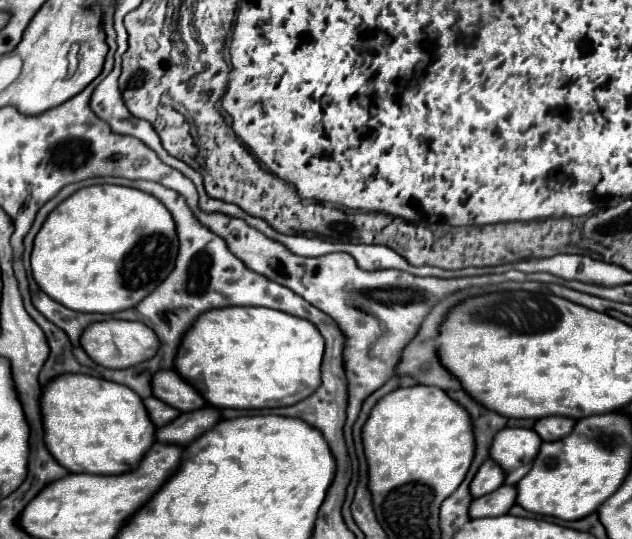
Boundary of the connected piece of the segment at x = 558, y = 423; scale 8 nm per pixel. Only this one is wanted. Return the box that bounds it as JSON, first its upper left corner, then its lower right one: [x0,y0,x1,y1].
[535,416,573,442]

